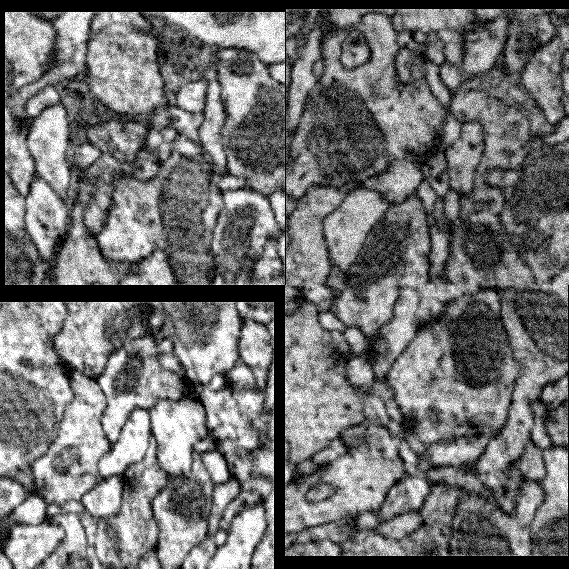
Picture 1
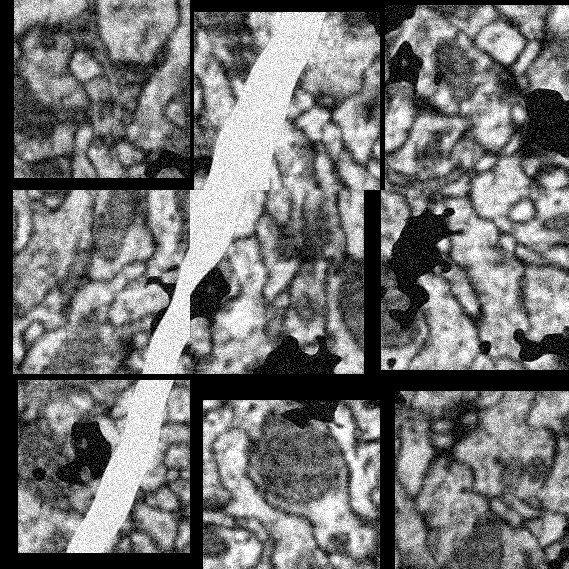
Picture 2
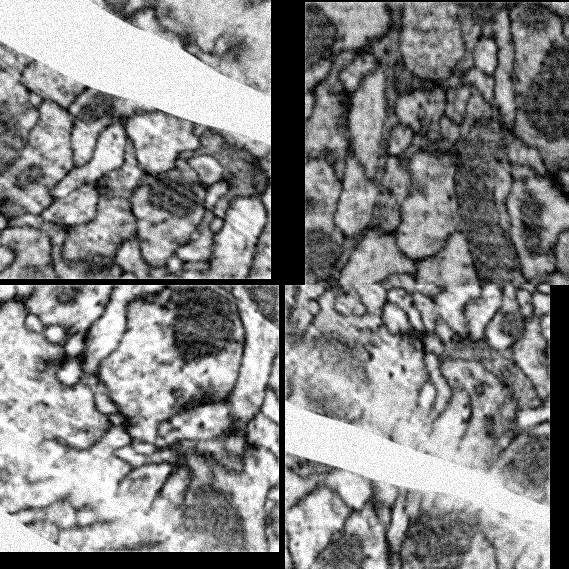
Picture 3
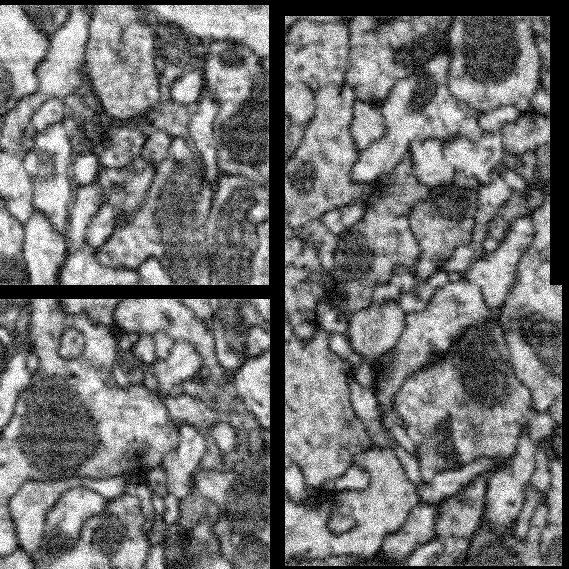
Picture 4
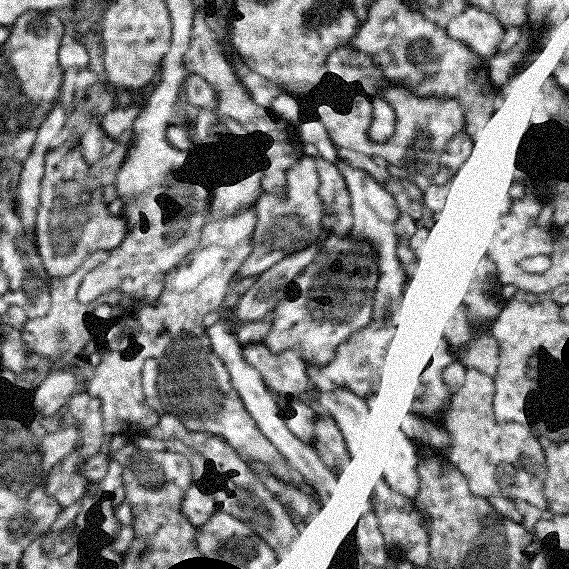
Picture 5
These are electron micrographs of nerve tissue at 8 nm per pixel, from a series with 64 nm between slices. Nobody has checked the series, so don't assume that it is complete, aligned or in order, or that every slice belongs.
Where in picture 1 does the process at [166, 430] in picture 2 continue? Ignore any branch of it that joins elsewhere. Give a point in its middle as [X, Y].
[463, 156]

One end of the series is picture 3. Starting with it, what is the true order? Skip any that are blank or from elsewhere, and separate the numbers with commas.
3, 1, 4, 5, 2

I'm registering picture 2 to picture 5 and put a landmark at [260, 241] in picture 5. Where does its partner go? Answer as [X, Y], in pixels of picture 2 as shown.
[269, 258]

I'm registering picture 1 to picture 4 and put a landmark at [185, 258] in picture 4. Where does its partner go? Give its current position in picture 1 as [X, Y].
[191, 258]

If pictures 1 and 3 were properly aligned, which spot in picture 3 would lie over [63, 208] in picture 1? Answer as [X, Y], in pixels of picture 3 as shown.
[372, 203]

